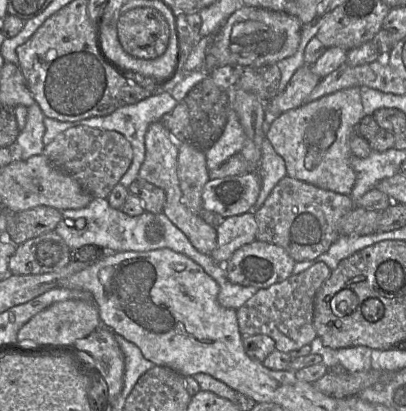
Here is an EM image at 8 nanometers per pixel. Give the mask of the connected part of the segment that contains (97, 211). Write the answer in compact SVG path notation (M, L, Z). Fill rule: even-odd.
M93 198L86 207L62 210L61 215L62 219L54 231L61 236L70 250L84 245L96 245L107 252L148 252L163 248L171 249L195 261L218 283L218 302L225 308L238 310L258 291L255 287L230 282L226 277L224 266L216 263L209 255L199 252L164 213L154 214L145 211L139 216L131 217L122 210L112 208L108 199ZM78 219L85 220L83 228L74 227Z

